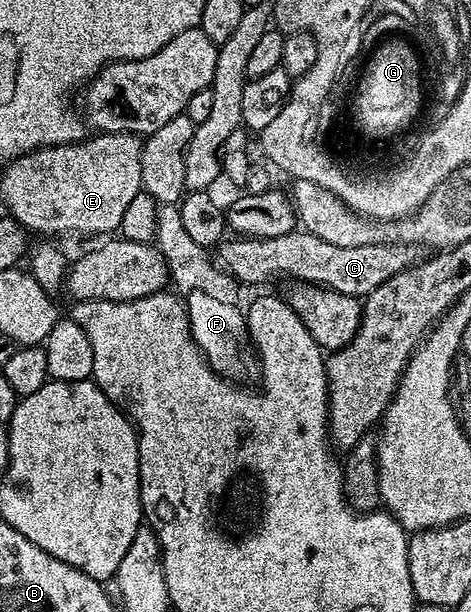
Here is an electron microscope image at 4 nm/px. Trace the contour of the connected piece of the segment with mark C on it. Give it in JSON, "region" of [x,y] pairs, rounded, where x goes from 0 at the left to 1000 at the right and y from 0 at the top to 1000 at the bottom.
{"region":[[[622,376],[563,392],[484,389],[456,407],[454,418],[465,436],[512,466],[561,464],[592,451],[614,451],[620,461],[675,464],[684,471],[771,487],[803,474],[820,454],[837,454],[837,448],[885,430],[896,418],[892,412],[881,399],[809,395],[777,402],[701,402],[701,395],[684,395],[684,389],[662,379]]]}

